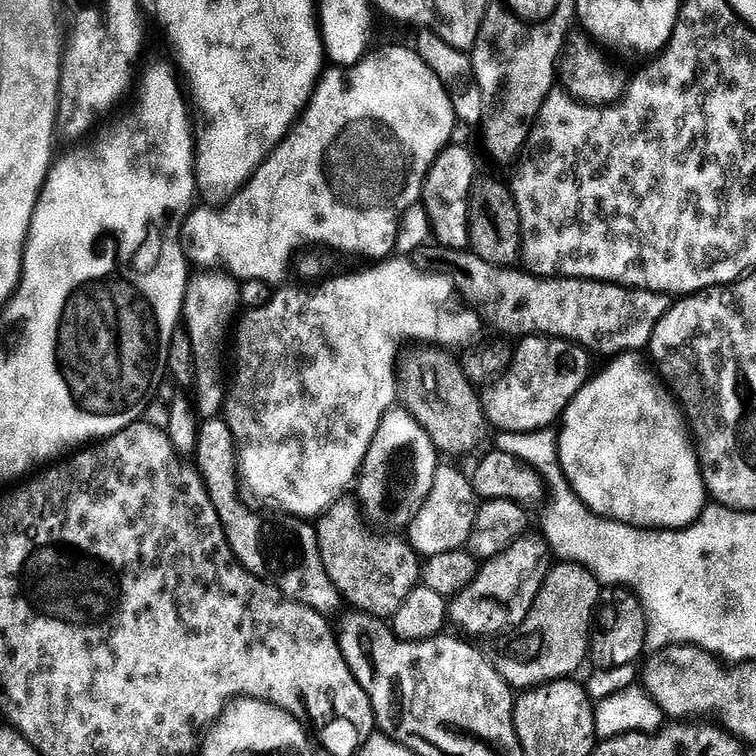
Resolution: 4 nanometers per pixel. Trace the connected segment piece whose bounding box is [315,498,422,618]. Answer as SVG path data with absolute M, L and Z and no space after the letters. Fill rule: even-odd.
M344 498L337 500L315 525L324 569L337 593L343 599L345 596L353 609L369 612L371 616L392 618L398 614L407 596L421 583L421 557L407 542L375 544L360 525L362 520L357 505L352 502L347 504L346 501Z

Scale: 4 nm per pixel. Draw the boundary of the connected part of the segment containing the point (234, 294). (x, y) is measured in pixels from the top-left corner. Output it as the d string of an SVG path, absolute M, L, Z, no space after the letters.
M206 270L196 275L193 275L188 281L188 293L184 295L182 320L190 334L200 383L202 382L200 404L198 400L199 415L204 418L216 418L221 415L225 394L225 389L221 385L220 388L216 385L216 371L220 368L220 343L227 336L229 339L230 325L237 319L238 313L241 311L240 284L233 277L218 270Z

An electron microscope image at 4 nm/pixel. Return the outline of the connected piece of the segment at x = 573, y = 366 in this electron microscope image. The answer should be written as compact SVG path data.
M526 336L517 344L506 374L487 389L484 412L489 425L500 432L541 432L563 417L570 402L588 383L594 372L593 353L585 345L557 340L555 336Z

